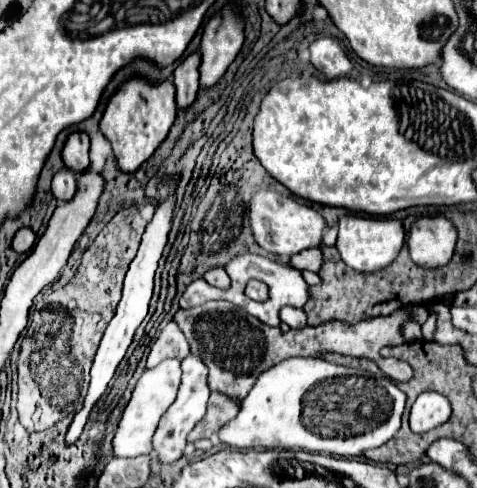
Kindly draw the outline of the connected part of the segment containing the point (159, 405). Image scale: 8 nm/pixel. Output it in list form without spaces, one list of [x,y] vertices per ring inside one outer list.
[[[166,359],[160,365],[146,369],[142,373],[142,377],[138,379],[132,391],[132,399],[128,401],[124,409],[118,431],[114,435],[114,457],[138,457],[138,455],[152,453],[152,435],[158,427],[162,413],[176,399],[178,385],[180,385],[180,361],[178,359]]]

